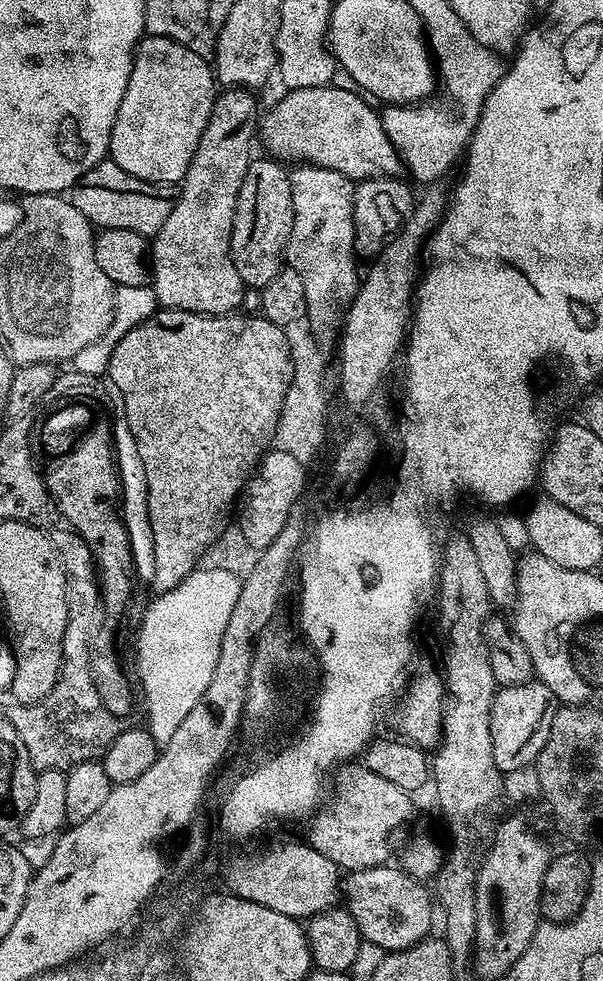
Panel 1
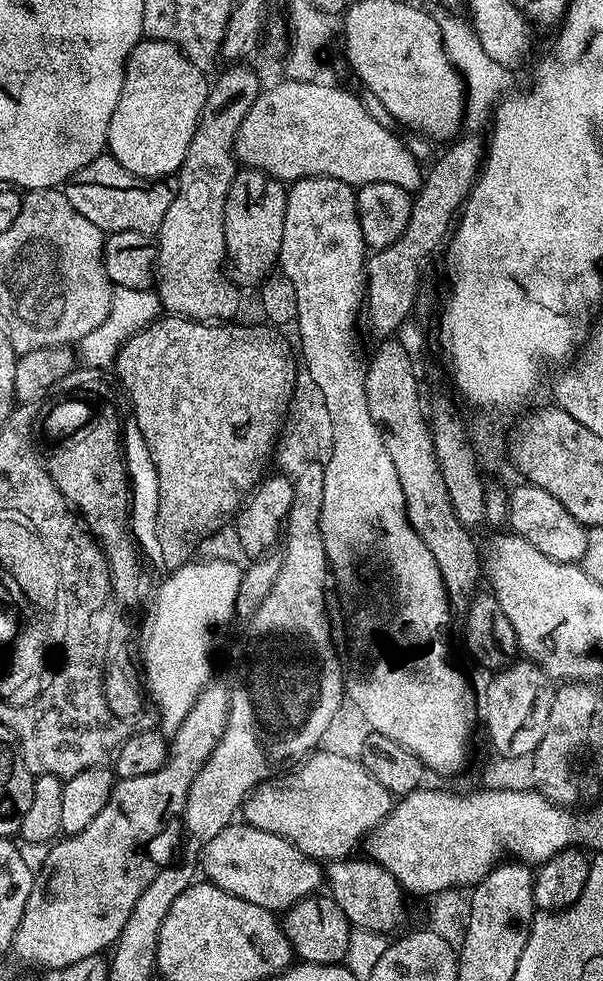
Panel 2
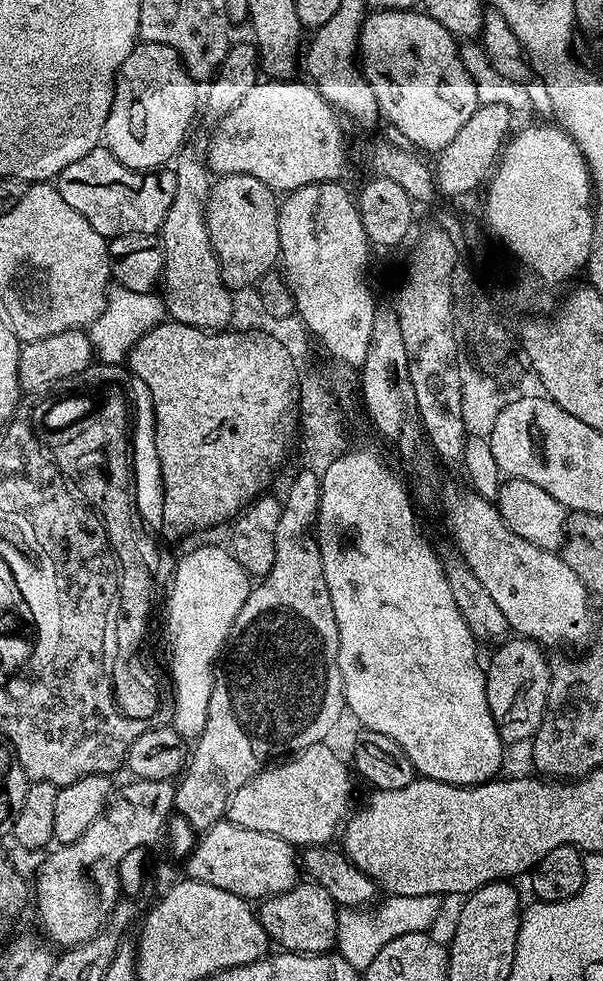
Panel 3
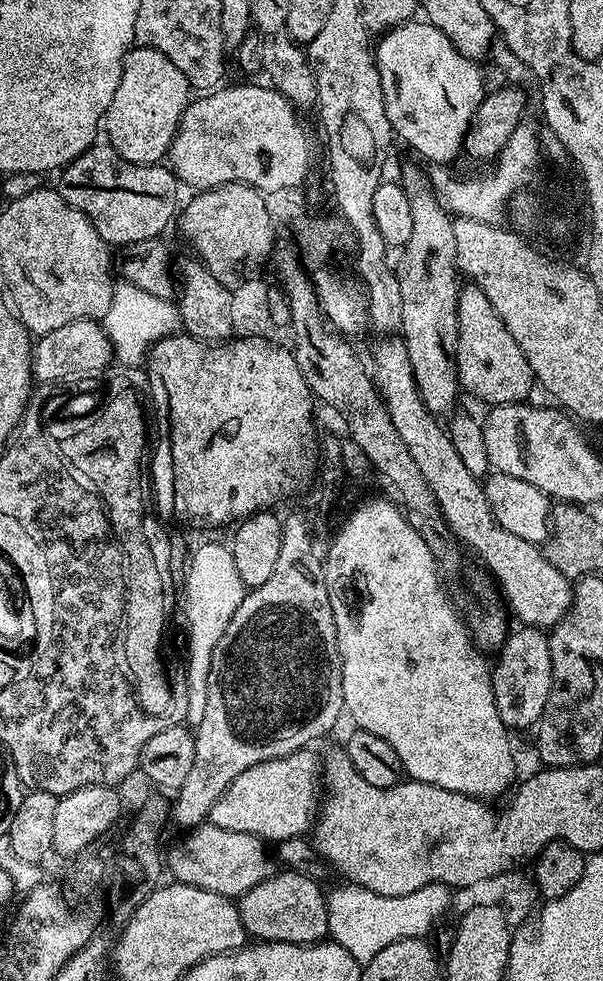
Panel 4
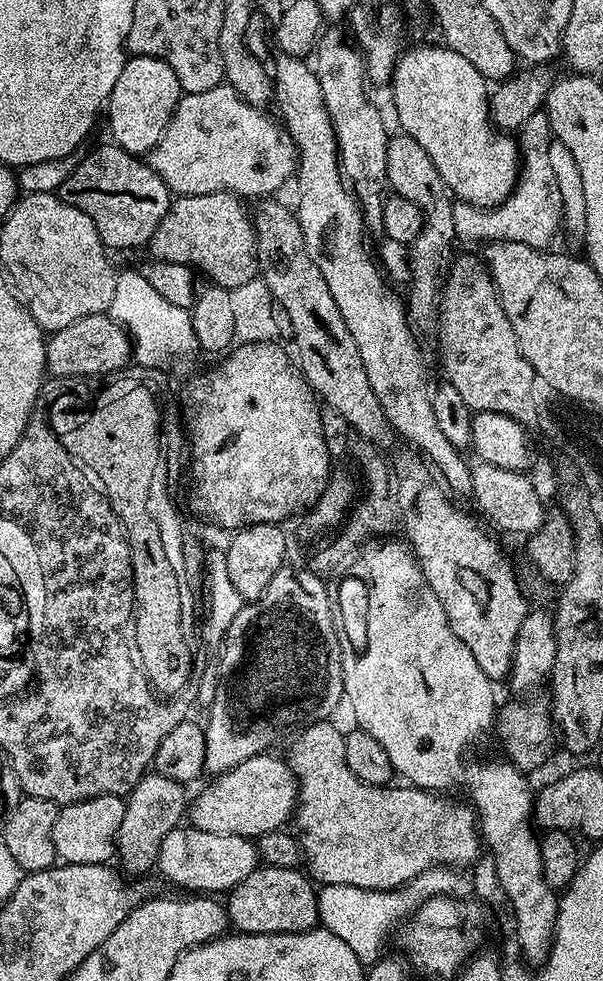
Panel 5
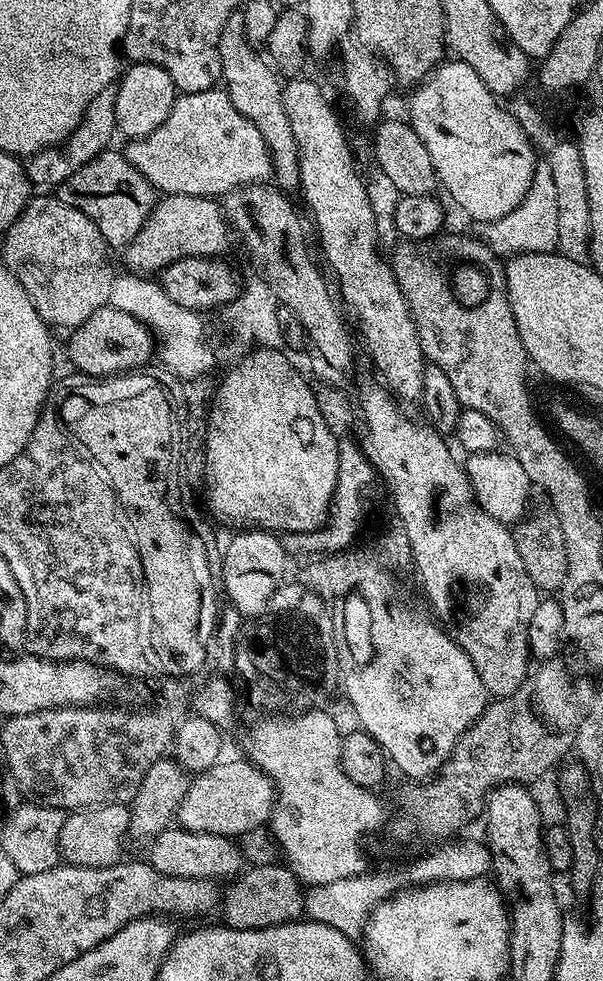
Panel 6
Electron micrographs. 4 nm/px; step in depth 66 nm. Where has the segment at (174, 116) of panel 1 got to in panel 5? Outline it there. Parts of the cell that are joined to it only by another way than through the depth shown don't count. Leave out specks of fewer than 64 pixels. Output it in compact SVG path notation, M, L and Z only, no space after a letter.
M128 56L106 105L108 128L112 131L111 143L117 144L131 156L143 157L151 152L162 138L181 95L178 74L170 70L165 60L149 56Z

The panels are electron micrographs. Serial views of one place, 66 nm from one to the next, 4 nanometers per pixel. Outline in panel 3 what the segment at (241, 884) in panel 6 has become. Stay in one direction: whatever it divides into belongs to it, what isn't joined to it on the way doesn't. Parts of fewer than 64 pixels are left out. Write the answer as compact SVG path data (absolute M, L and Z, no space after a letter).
M309 880L298 882L294 888L280 895L265 897L258 906L258 915L269 939L275 943L277 941L283 951L298 952L304 955L325 955L335 947L338 912L338 906L330 898L330 894L326 893L326 888Z

